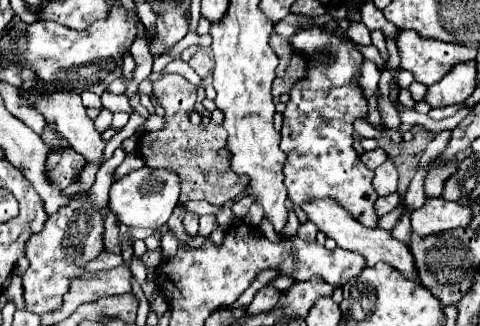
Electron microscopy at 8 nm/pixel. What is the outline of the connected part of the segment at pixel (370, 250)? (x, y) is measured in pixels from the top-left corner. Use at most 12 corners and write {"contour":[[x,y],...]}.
{"contour":[[332,200],[302,206],[308,220],[366,266],[386,262],[418,282],[410,248],[362,226]]}

